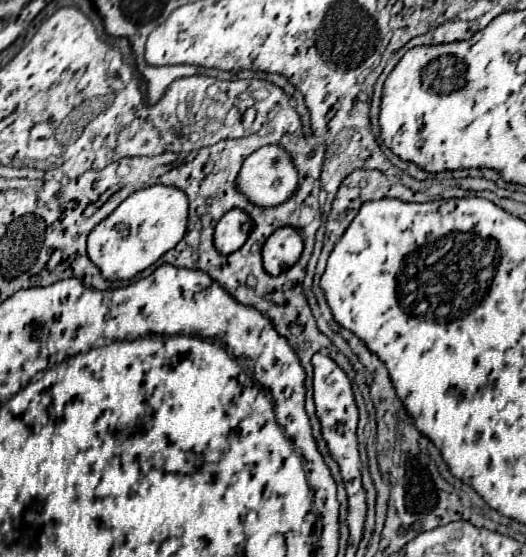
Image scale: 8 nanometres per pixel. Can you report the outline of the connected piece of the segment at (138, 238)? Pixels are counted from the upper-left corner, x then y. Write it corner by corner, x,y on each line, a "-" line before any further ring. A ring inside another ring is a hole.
148,186
130,194
88,236
88,256
106,280
128,280
152,266
186,234
188,198
174,186

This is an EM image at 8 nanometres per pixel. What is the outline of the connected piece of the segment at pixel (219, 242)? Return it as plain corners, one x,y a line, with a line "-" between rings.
238,208
226,212
214,226
214,246
216,246
216,250
224,256
236,252
246,242
250,228
252,228
252,222
250,222
246,212
238,210

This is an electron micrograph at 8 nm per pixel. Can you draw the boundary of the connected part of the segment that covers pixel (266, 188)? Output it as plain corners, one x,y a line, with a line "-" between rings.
262,146
256,152
252,152
244,160
236,178
236,188
256,206
278,206
294,194
296,186
298,186
298,174
292,164
292,158
280,146

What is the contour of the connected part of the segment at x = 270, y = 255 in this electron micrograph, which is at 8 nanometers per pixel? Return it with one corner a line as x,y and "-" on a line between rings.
278,228
264,244
262,248
262,260
264,268
272,274
278,276
282,270
290,268
296,264
296,260
302,254
302,238
294,228

